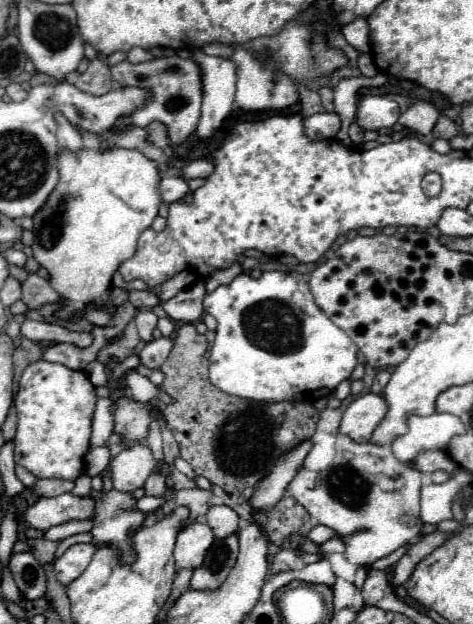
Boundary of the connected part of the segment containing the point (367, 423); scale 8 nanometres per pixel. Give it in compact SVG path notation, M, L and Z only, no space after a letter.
M362 394L346 408L340 432L350 436L354 442L368 442L374 428L384 420L386 412L388 404L382 394Z

